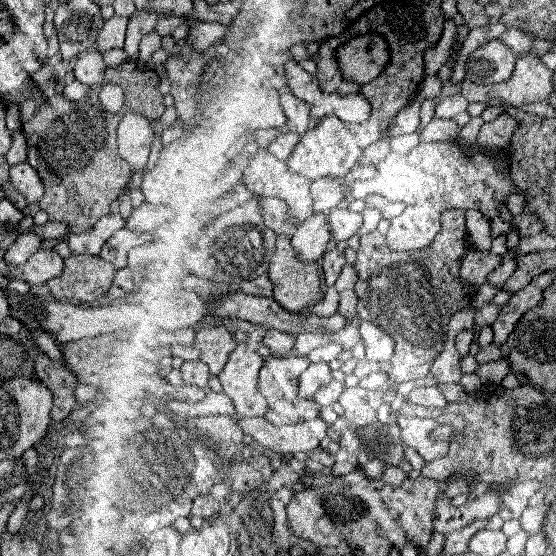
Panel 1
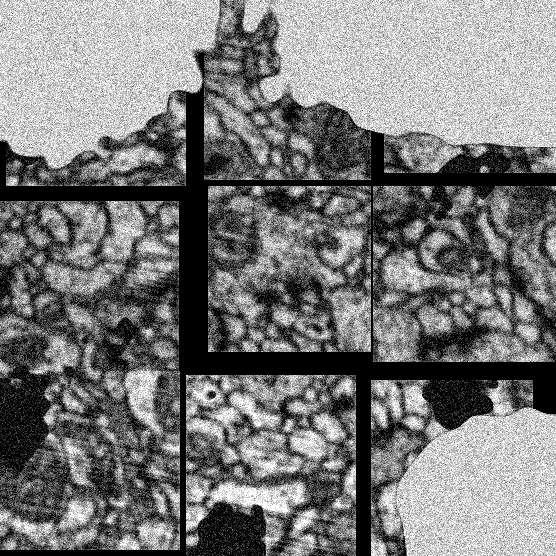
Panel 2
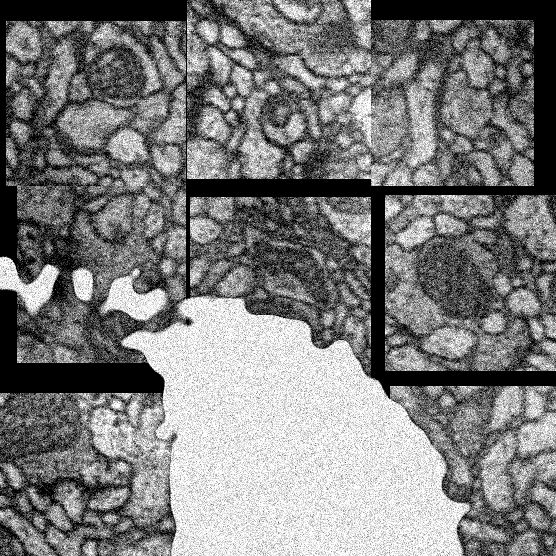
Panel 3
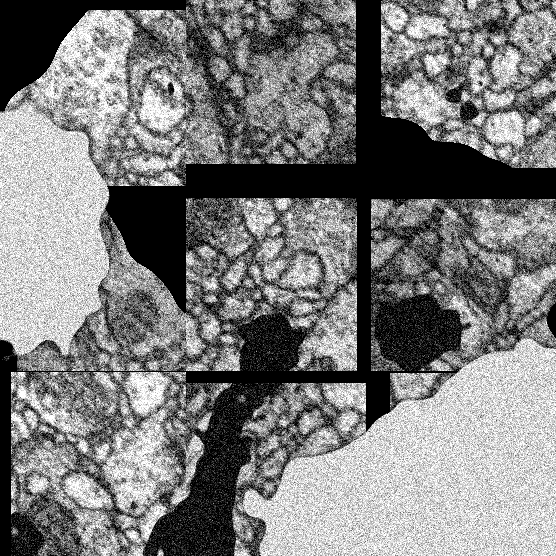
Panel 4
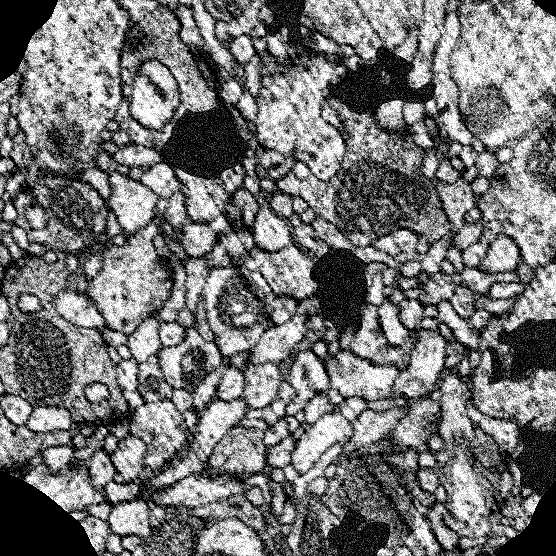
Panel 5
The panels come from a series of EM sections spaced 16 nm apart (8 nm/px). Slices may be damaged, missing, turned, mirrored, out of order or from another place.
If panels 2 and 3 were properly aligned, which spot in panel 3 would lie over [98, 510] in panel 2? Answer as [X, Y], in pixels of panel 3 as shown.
[241, 263]

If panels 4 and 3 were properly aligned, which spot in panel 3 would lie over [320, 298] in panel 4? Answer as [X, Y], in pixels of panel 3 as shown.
[85, 206]

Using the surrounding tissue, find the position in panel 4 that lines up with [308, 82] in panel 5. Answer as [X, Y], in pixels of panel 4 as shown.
[297, 61]

